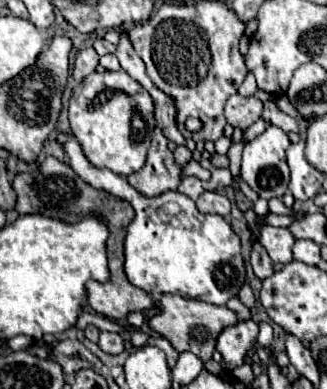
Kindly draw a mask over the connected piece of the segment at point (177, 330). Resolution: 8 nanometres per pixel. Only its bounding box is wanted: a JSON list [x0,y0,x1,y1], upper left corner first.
[147,294,237,362]

